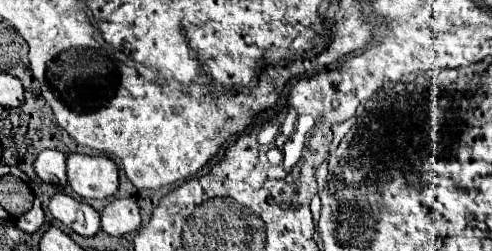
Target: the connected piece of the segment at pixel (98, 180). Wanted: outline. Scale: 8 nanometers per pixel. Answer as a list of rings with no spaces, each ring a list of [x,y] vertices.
[[[68,155],[68,183],[72,191],[86,199],[106,199],[118,189],[118,167],[108,157]]]

